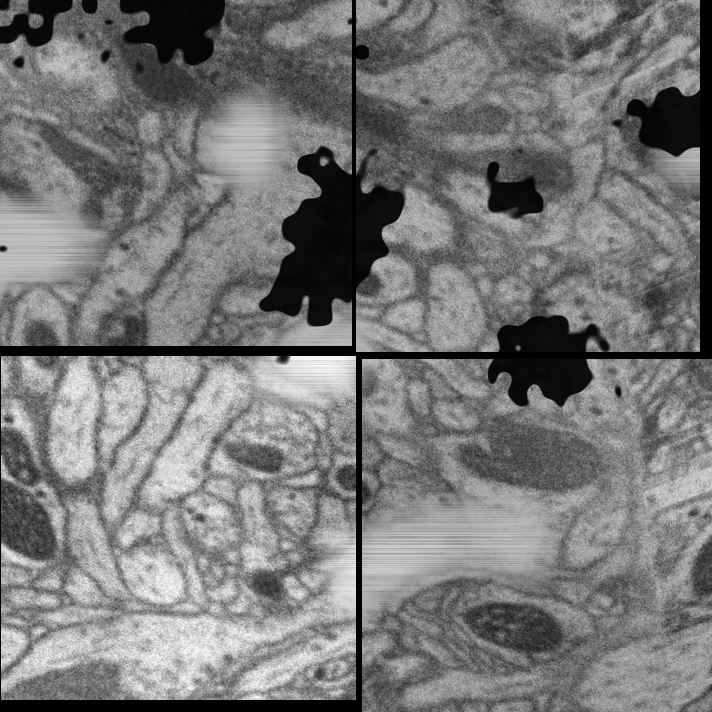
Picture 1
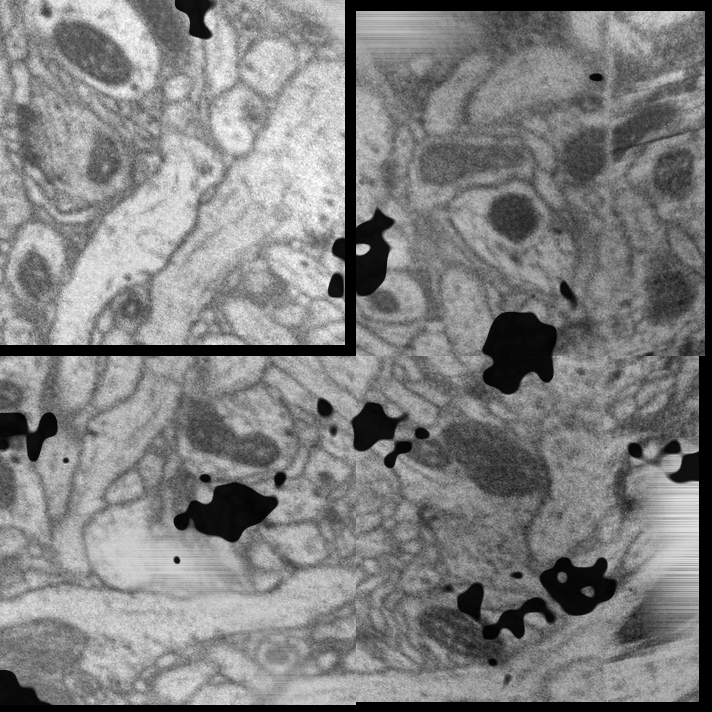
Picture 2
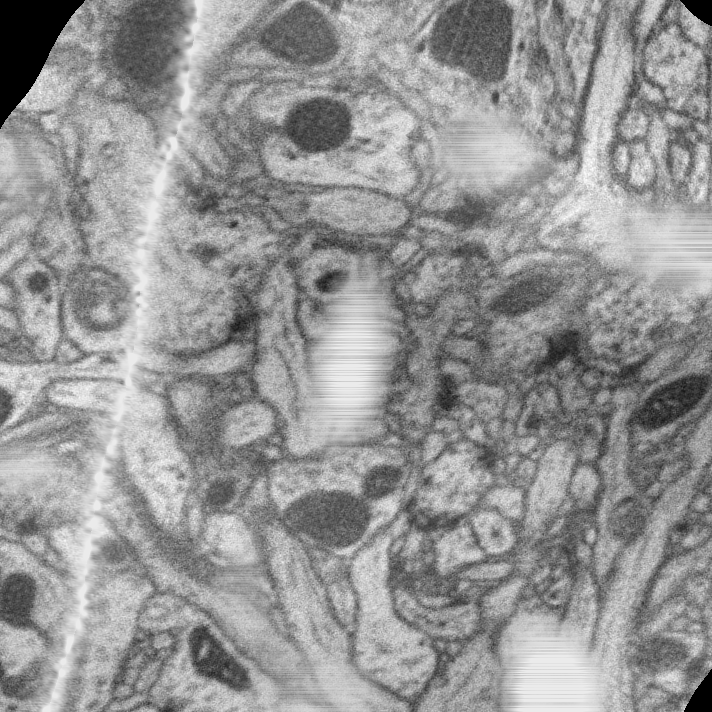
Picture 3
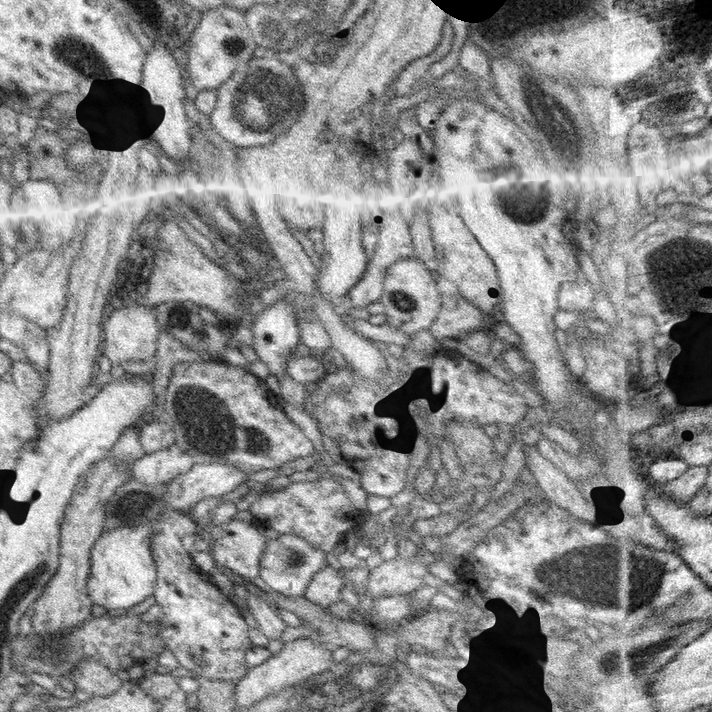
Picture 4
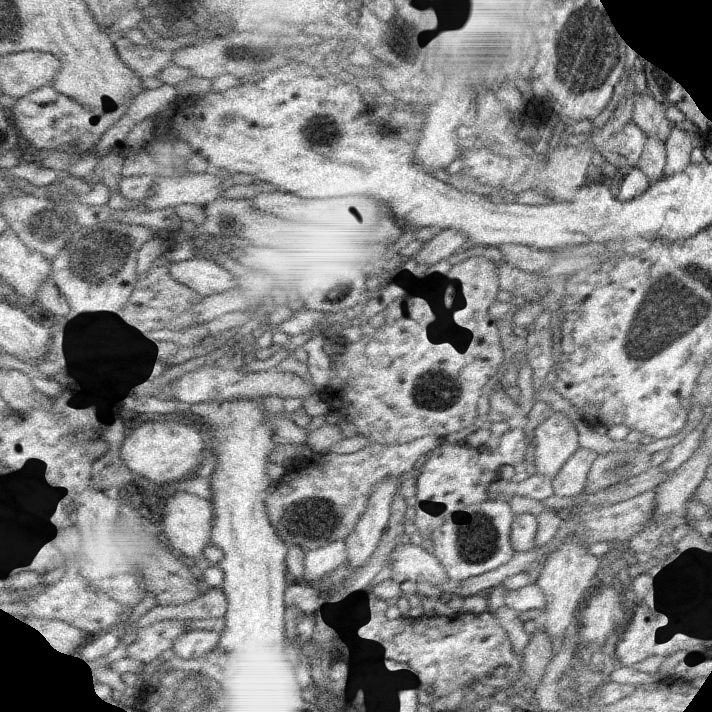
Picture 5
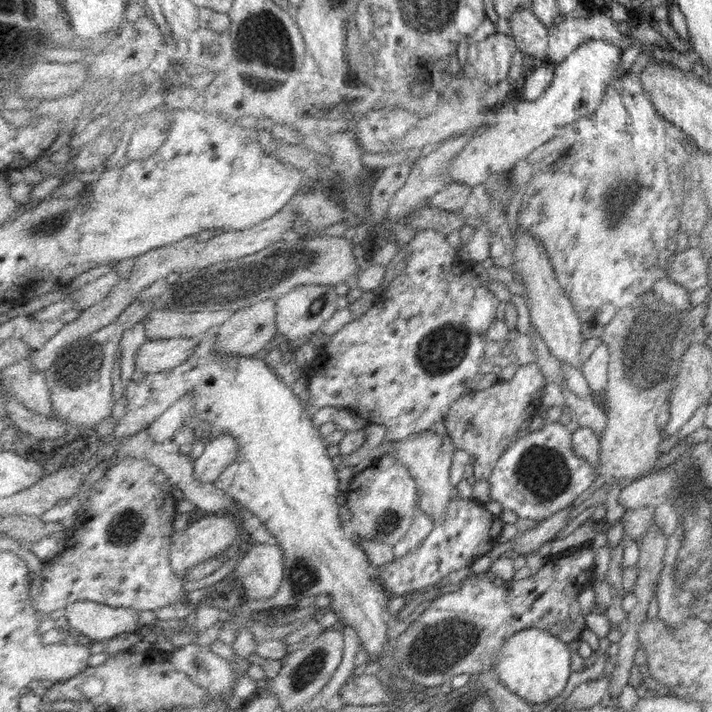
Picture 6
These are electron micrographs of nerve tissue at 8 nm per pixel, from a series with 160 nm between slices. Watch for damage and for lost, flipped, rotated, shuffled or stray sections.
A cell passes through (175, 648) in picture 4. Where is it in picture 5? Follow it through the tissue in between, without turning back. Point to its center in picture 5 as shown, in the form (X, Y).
(447, 654)

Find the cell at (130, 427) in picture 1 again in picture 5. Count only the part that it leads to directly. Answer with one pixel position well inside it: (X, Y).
(187, 523)

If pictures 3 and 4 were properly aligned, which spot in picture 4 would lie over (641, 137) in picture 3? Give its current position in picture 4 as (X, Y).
(695, 473)

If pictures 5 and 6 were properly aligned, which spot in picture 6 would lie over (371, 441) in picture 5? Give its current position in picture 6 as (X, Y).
(406, 426)

